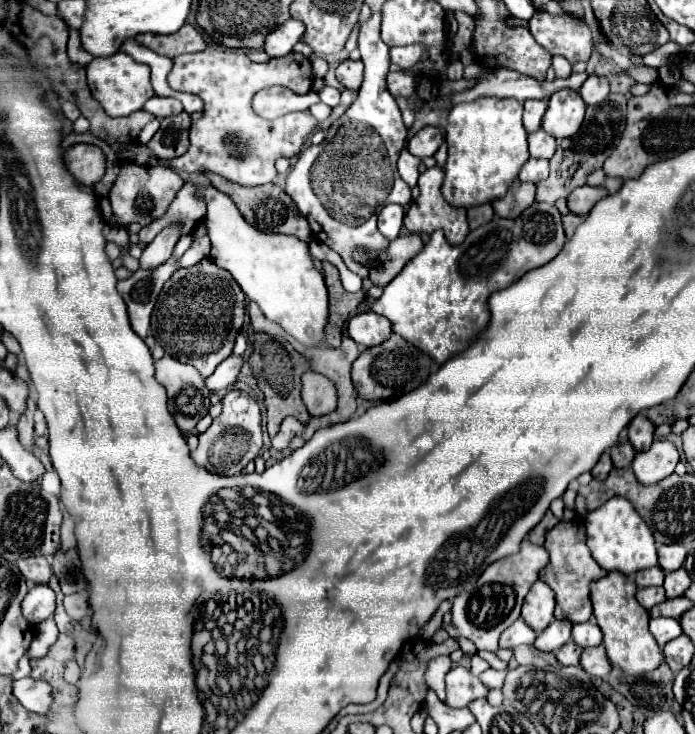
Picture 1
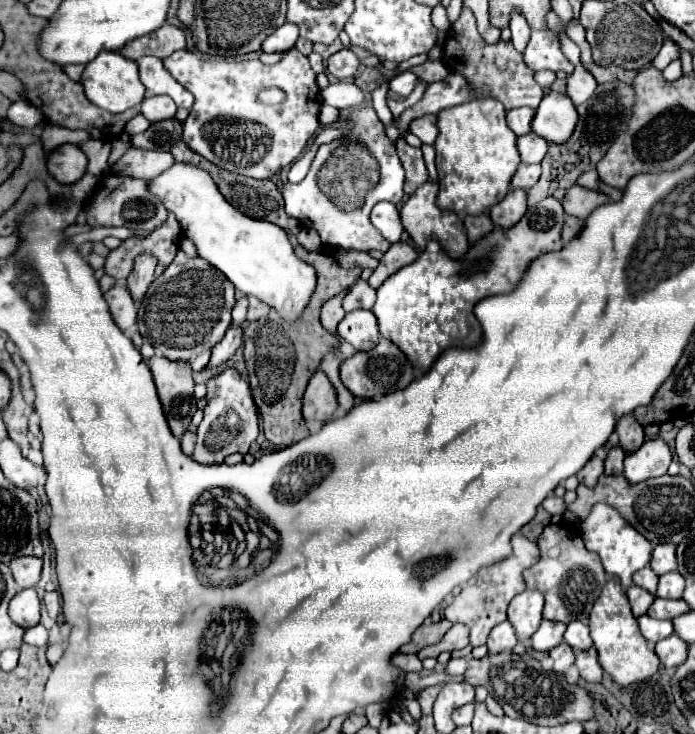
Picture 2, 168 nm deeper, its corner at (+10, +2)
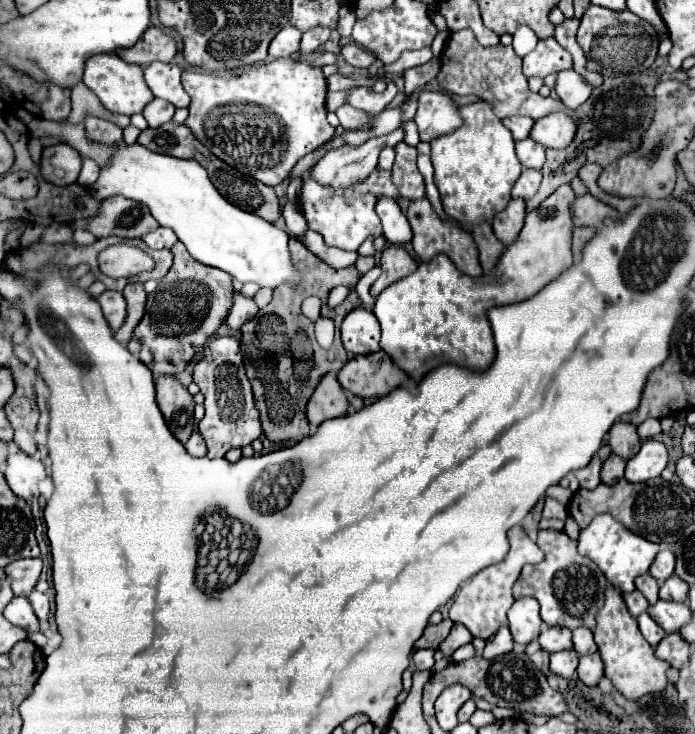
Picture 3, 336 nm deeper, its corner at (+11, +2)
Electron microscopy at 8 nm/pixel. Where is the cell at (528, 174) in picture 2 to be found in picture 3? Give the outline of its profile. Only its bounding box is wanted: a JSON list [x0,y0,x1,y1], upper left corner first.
[512,168,542,200]

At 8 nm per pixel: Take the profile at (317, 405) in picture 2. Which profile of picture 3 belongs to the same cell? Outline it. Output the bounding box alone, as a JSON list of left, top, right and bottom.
[306,374,348,434]

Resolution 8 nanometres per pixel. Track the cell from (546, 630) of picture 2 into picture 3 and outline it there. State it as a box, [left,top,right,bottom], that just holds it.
[538,626,572,652]

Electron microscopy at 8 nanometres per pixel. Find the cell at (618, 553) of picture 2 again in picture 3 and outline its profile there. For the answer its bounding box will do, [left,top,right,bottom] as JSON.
[578,514,660,592]

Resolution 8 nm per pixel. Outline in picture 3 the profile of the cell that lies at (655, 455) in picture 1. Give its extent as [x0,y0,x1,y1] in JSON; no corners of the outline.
[626,440,668,482]

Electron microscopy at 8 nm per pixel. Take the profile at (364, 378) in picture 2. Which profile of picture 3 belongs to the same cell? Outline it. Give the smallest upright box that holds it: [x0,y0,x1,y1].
[338,350,408,398]

